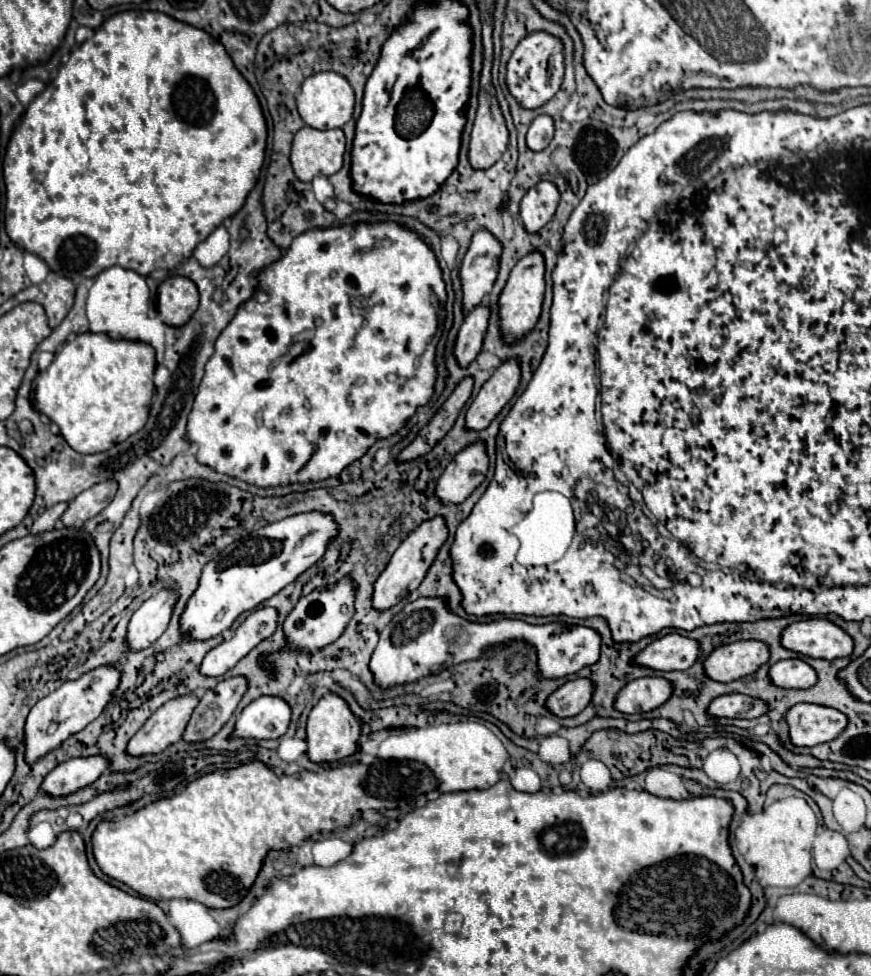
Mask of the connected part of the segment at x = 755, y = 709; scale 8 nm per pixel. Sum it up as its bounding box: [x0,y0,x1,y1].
[709,693,769,719]

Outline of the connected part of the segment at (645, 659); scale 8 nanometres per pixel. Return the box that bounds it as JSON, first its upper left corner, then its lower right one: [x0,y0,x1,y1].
[637,633,701,671]

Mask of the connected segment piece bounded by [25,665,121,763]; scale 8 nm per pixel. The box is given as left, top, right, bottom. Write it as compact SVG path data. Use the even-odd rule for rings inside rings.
M103 665L83 673L75 681L65 681L59 689L43 697L31 709L25 723L25 747L27 747L25 759L29 763L37 761L45 753L49 753L49 749L55 749L57 745L61 745L61 741L69 739L71 735L81 731L85 725L95 721L103 713L105 705L113 699L113 693L117 691L119 683L121 683L121 671L115 665Z

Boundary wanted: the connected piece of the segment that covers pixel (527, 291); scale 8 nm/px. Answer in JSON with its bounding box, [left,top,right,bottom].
[499,251,545,341]

